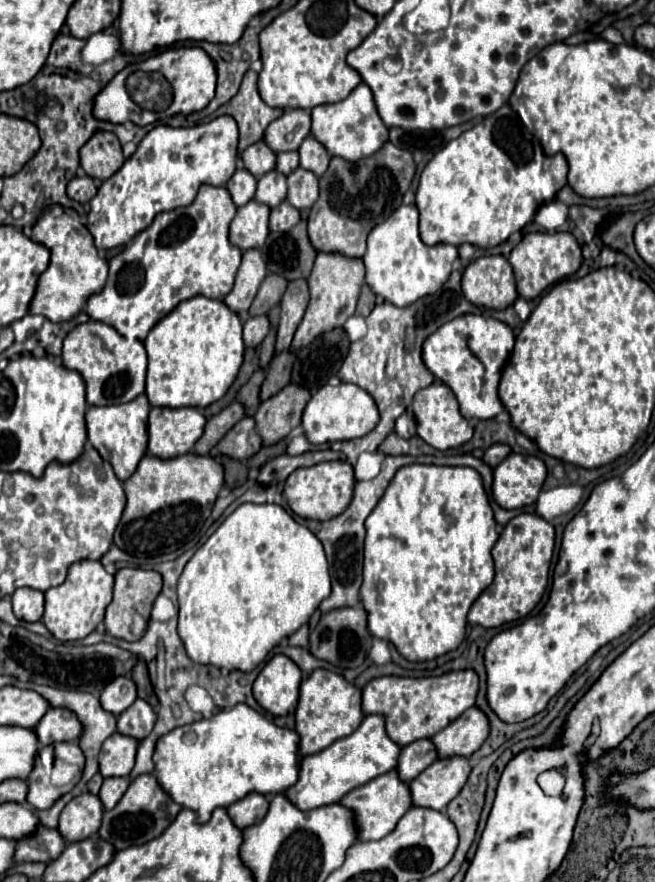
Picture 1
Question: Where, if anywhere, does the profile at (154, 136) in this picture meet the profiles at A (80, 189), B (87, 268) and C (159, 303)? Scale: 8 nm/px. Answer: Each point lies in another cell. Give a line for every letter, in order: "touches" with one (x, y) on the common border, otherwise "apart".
A: touches (95, 194)
B: touches (92, 236)
C: touches (172, 209)

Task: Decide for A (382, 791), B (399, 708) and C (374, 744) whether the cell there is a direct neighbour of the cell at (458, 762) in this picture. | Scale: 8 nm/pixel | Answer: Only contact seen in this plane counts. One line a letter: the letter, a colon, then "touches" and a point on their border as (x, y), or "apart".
A: touches (411, 794)
B: apart
C: apart

